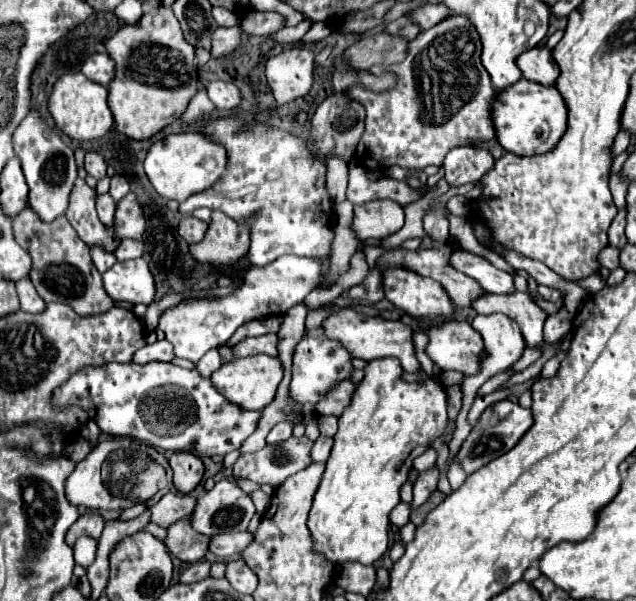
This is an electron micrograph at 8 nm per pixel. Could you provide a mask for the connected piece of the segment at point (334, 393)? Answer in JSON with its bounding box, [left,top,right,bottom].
[313,380,355,416]

